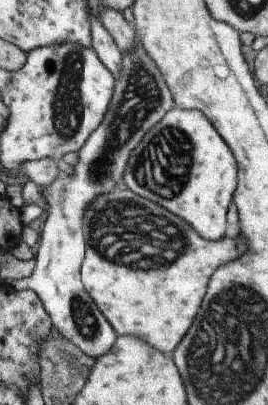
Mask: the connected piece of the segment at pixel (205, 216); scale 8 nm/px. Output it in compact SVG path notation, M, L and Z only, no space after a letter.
M174 106L159 124L155 124L147 136L137 144L127 160L127 168L123 172L123 180L129 190L149 198L171 214L183 218L199 236L205 240L221 240L227 230L228 208L233 203L233 194L237 188L237 162L231 148L225 144L223 136L213 128L207 116L199 110L185 110Z

